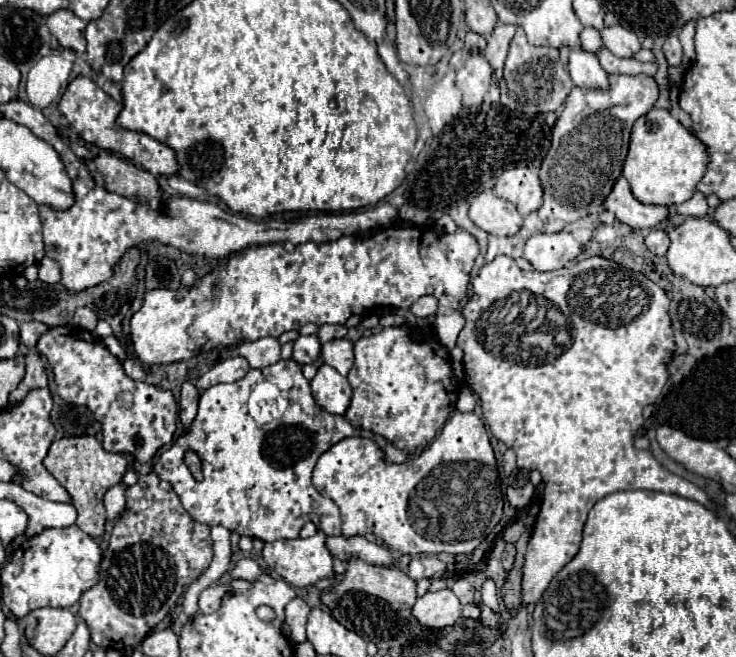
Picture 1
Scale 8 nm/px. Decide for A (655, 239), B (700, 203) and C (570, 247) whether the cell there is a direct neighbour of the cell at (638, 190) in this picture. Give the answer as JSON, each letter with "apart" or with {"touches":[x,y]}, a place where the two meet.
{"A":"apart","B":{"touches":[684,201]},"C":"apart"}

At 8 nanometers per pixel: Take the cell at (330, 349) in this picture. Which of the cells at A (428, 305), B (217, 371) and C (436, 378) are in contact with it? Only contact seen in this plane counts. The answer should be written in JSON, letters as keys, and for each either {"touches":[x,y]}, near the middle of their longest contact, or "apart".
{"A":"apart","B":"apart","C":{"touches":[353,359]}}

